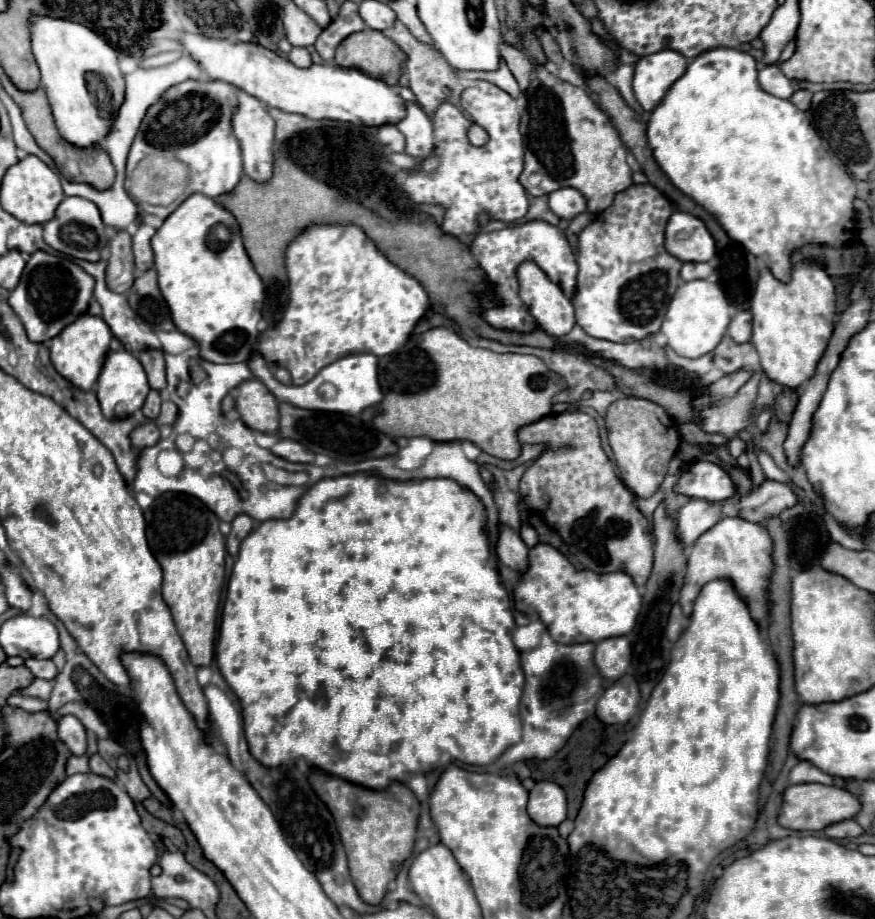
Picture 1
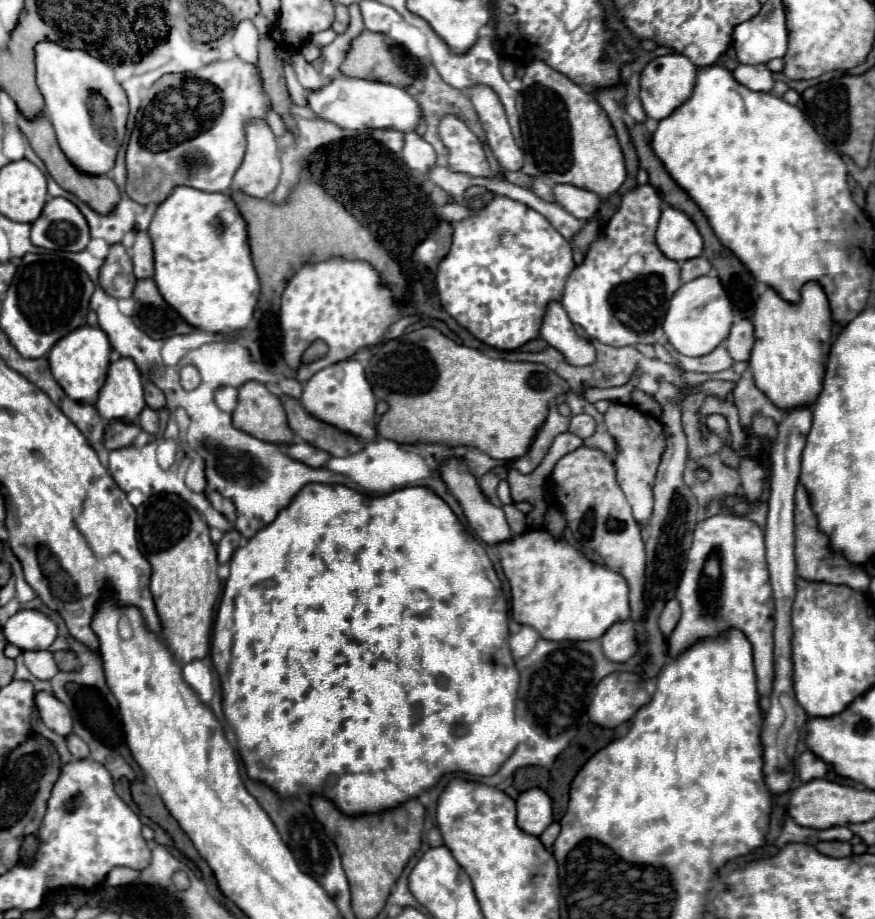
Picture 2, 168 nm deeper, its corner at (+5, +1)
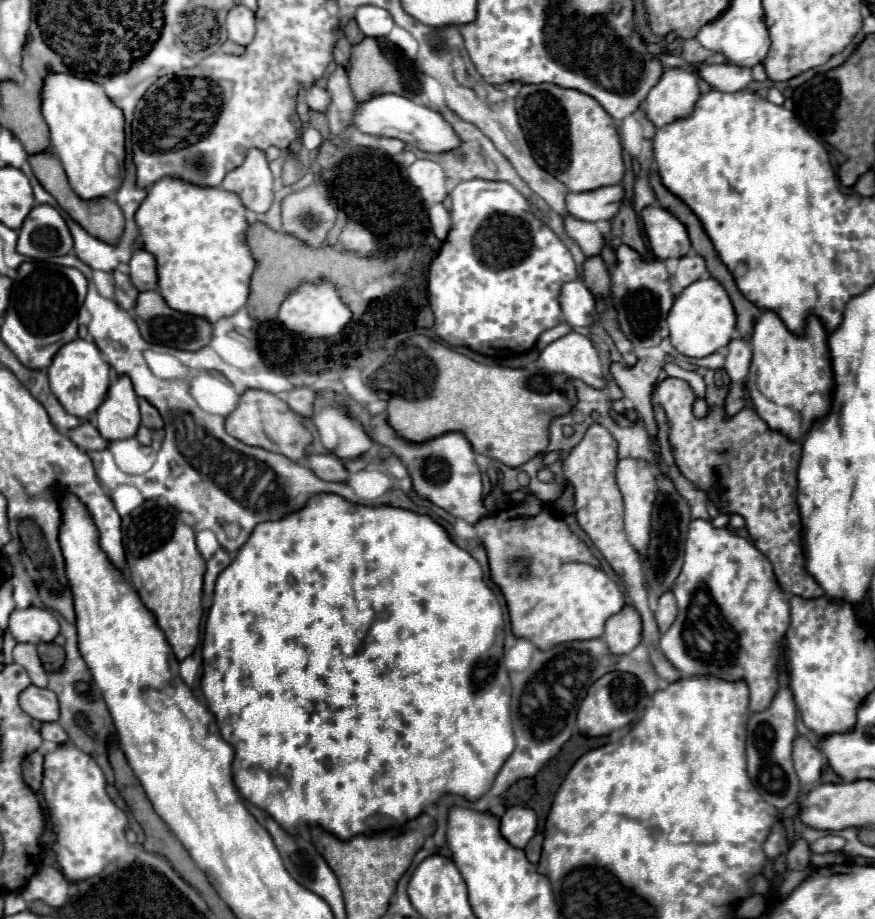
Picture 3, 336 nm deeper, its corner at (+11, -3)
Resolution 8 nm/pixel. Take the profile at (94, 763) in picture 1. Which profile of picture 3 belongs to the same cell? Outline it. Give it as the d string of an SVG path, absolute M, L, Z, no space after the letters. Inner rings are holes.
M44 723L40 733L42 733L42 739L44 741L54 741L56 745L68 743L68 733L58 723Z

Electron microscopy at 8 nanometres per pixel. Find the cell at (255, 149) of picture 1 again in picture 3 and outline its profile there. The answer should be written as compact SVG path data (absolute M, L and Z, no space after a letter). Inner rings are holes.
M260 149L248 151L244 163L230 171L222 181L222 189L236 193L242 205L254 213L264 213L270 209L274 199L272 187L274 177L268 167L266 153Z

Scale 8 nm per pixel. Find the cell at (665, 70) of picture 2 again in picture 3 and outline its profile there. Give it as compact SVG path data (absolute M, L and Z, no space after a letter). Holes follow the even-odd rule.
M670 67L664 69L660 81L650 89L642 107L648 119L656 127L662 127L690 115L698 97L700 89L696 73L680 67Z

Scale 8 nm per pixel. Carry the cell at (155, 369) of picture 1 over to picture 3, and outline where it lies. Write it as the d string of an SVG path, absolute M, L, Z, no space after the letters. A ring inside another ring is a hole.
M140 397L138 399L140 401L140 413L142 413L142 425L146 425L148 429L160 429L162 425L164 425L164 421L162 421L162 417L160 417L160 413L158 413L158 409L152 405L152 403L148 403L144 397Z

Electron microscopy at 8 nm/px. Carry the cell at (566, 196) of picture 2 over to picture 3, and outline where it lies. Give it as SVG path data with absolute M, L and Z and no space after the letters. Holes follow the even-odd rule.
M622 185L600 187L586 193L568 193L566 195L566 209L572 217L582 221L602 221L612 219L624 201Z

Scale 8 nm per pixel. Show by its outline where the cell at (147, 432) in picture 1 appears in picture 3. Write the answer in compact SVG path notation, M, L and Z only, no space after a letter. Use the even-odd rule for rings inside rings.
M84 421L80 427L68 431L70 439L84 451L104 451L110 447L110 441L104 439L98 429L94 425L90 425L88 421Z

